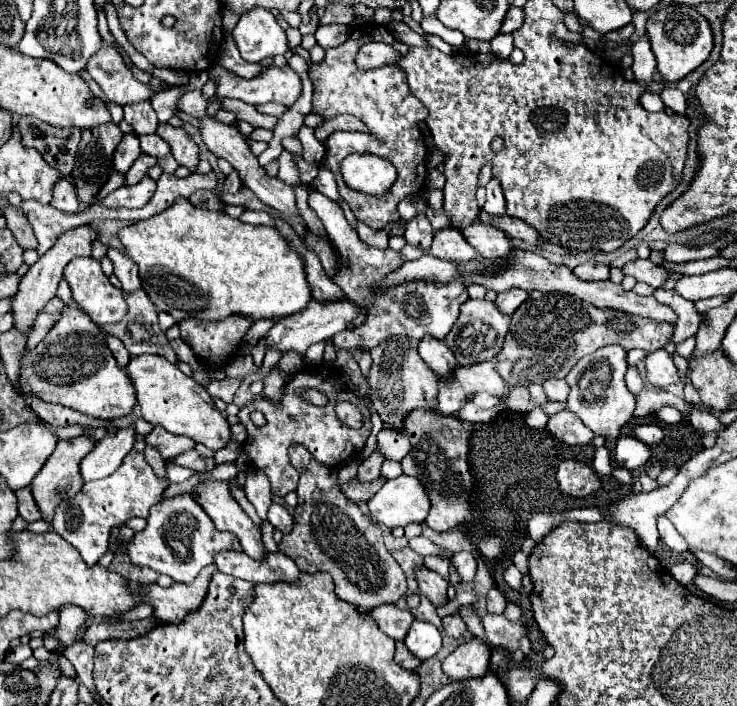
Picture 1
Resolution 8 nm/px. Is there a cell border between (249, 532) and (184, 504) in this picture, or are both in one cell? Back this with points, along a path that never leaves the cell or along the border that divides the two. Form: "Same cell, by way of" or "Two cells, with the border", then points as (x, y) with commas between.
Two cells, with the border (192, 495), (197, 500), (197, 503), (203, 507), (205, 513), (211, 517), (219, 531), (235, 535), (241, 544), (242, 550)

